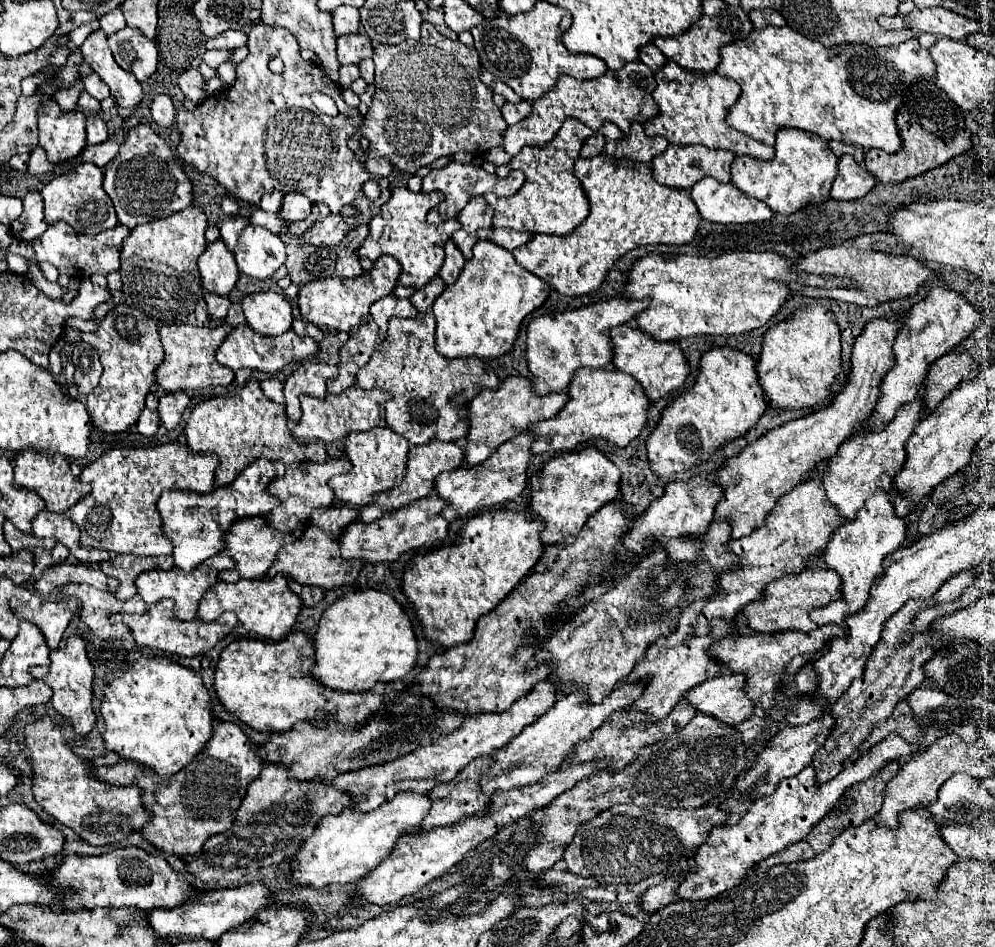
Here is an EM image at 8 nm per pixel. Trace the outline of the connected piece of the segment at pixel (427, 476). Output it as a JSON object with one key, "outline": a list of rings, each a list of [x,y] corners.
{"outline":[[[431,441],[429,445],[417,445],[409,451],[409,461],[407,461],[407,469],[405,469],[405,477],[399,483],[399,487],[393,487],[385,493],[377,493],[375,501],[361,507],[359,509],[359,519],[369,523],[375,521],[377,517],[381,517],[381,513],[389,511],[389,509],[399,509],[401,505],[409,505],[421,497],[431,495],[433,491],[433,477],[437,477],[443,471],[451,471],[463,465],[463,449],[457,447],[455,443],[441,443],[441,441]]]}

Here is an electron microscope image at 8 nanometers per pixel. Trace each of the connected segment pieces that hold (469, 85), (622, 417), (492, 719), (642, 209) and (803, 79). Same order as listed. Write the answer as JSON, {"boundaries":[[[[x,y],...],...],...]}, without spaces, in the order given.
{"boundaries":[[[[423,23],[423,33],[421,33],[421,39],[419,41],[403,41],[401,45],[379,45],[373,53],[373,61],[375,61],[375,95],[373,95],[373,105],[369,107],[367,115],[365,115],[365,123],[363,127],[349,139],[349,149],[355,153],[355,155],[363,155],[363,153],[357,153],[357,139],[359,137],[365,137],[369,139],[371,143],[371,149],[369,149],[369,155],[383,155],[383,157],[389,157],[389,161],[393,161],[395,169],[401,171],[401,173],[415,173],[419,167],[423,165],[429,165],[433,159],[439,159],[439,157],[447,157],[447,155],[453,155],[453,153],[473,153],[473,155],[485,155],[485,151],[501,145],[501,133],[507,129],[507,123],[501,115],[501,109],[493,103],[493,91],[481,83],[479,79],[479,57],[477,57],[477,51],[475,49],[469,49],[465,47],[461,41],[451,41],[449,37],[441,35],[431,23]]],[[[581,367],[575,371],[567,395],[569,401],[555,417],[537,421],[529,427],[533,435],[539,435],[539,439],[535,439],[531,447],[533,455],[541,455],[547,451],[573,451],[579,443],[593,437],[603,437],[619,447],[627,447],[635,437],[639,437],[647,421],[649,401],[645,399],[643,389],[627,373],[617,373],[613,369]]],[[[549,681],[537,683],[525,697],[517,699],[509,711],[505,713],[479,713],[471,715],[465,719],[465,725],[457,729],[457,733],[451,733],[449,737],[441,737],[433,745],[425,749],[417,749],[413,753],[407,753],[395,761],[389,761],[385,765],[369,765],[357,771],[341,773],[337,775],[331,783],[341,789],[349,791],[351,795],[367,795],[367,801],[357,801],[351,807],[357,811],[373,811],[377,809],[383,801],[393,799],[399,791],[417,791],[417,793],[427,793],[431,791],[437,783],[449,783],[455,779],[455,775],[469,765],[479,755],[493,755],[495,751],[503,749],[513,737],[517,737],[527,725],[537,721],[541,715],[545,715],[557,701],[557,685],[549,689]]],[[[601,153],[601,155],[589,157],[589,159],[579,157],[575,161],[575,175],[583,183],[583,189],[589,197],[589,205],[591,205],[589,217],[567,235],[535,233],[529,243],[525,243],[513,251],[519,265],[523,265],[527,271],[531,271],[537,277],[541,277],[543,281],[547,281],[561,295],[575,297],[575,295],[585,295],[585,293],[597,289],[603,283],[607,271],[613,267],[613,263],[621,255],[625,255],[629,249],[635,249],[639,245],[649,245],[649,243],[685,245],[685,243],[693,241],[697,227],[701,223],[701,215],[699,215],[695,201],[691,199],[691,193],[687,189],[675,189],[675,187],[657,183],[653,179],[653,171],[649,165],[637,163],[627,157],[613,159],[611,155]]],[[[763,27],[751,31],[747,39],[721,47],[721,63],[715,73],[731,77],[741,85],[741,97],[729,107],[727,123],[767,145],[775,143],[775,133],[781,127],[805,129],[821,135],[823,139],[837,139],[843,143],[855,143],[865,149],[877,147],[887,153],[895,153],[901,147],[901,137],[893,121],[897,105],[901,105],[903,89],[913,85],[921,75],[933,79],[933,59],[917,39],[909,39],[897,47],[869,47],[861,43],[845,43],[839,47],[823,47],[789,27]]]]}

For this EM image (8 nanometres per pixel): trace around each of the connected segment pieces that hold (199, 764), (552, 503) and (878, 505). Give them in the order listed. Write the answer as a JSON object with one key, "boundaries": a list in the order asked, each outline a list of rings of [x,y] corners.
{"boundaries":[[[[221,721],[203,753],[199,753],[185,769],[167,779],[135,761],[119,761],[111,767],[97,767],[95,775],[115,785],[133,785],[135,779],[145,793],[145,807],[155,815],[141,831],[145,839],[165,853],[189,857],[199,855],[209,837],[223,833],[233,825],[237,807],[247,793],[247,785],[261,773],[261,767],[263,759],[253,749],[243,729],[231,721]]],[[[599,447],[569,452],[555,457],[531,477],[531,509],[543,517],[545,531],[541,533],[543,545],[553,545],[569,535],[577,535],[589,515],[599,511],[605,503],[619,495],[619,469],[605,457]]],[[[877,489],[877,493],[873,493],[873,497],[869,497],[865,505],[857,511],[857,517],[853,521],[835,529],[831,541],[823,551],[823,557],[829,569],[835,569],[843,579],[841,601],[831,601],[823,609],[813,609],[811,619],[817,625],[827,625],[827,623],[847,625],[845,617],[853,615],[867,603],[873,579],[883,573],[883,559],[901,547],[907,535],[907,519],[895,513],[893,497],[895,497],[893,489],[889,491]]]]}

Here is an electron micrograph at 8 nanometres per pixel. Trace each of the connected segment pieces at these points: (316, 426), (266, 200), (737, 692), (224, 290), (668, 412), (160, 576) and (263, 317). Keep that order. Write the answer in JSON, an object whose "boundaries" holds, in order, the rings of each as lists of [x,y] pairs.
{"boundaries":[[[[347,387],[339,395],[327,393],[323,399],[317,399],[311,395],[301,395],[299,401],[301,401],[303,417],[297,421],[293,435],[299,441],[321,439],[325,443],[333,443],[337,439],[343,439],[351,431],[369,431],[371,427],[385,425],[383,403],[387,397],[389,395],[385,391],[365,391],[361,387]]],[[[281,191],[265,193],[265,195],[261,197],[259,207],[261,207],[263,211],[277,211],[277,209],[279,209],[279,205],[281,205],[281,197],[283,197],[283,193],[281,193]]],[[[723,673],[693,687],[685,699],[701,713],[709,713],[727,725],[739,725],[755,711],[755,703],[745,693],[745,683],[741,673]]],[[[217,239],[207,245],[207,249],[199,257],[199,273],[201,285],[205,291],[213,291],[217,295],[229,295],[237,283],[239,269],[233,253],[227,249],[223,239]]],[[[713,347],[701,355],[695,385],[679,393],[663,411],[647,439],[647,457],[657,477],[671,477],[705,461],[725,441],[745,435],[767,409],[757,381],[757,359],[733,347]]],[[[217,553],[217,555],[213,555],[207,561],[203,561],[201,565],[197,565],[191,571],[183,571],[183,569],[173,567],[169,571],[147,571],[147,573],[141,573],[137,577],[135,585],[137,585],[137,593],[143,597],[143,601],[147,605],[153,605],[153,603],[157,603],[161,599],[173,599],[175,601],[175,615],[181,621],[189,621],[189,619],[197,617],[197,605],[199,605],[201,597],[205,595],[205,591],[217,583],[217,573],[223,571],[223,569],[233,569],[233,565],[235,563],[231,561],[229,555]]],[[[275,291],[247,295],[241,301],[247,325],[261,335],[283,335],[291,329],[293,313],[289,301]]]]}

